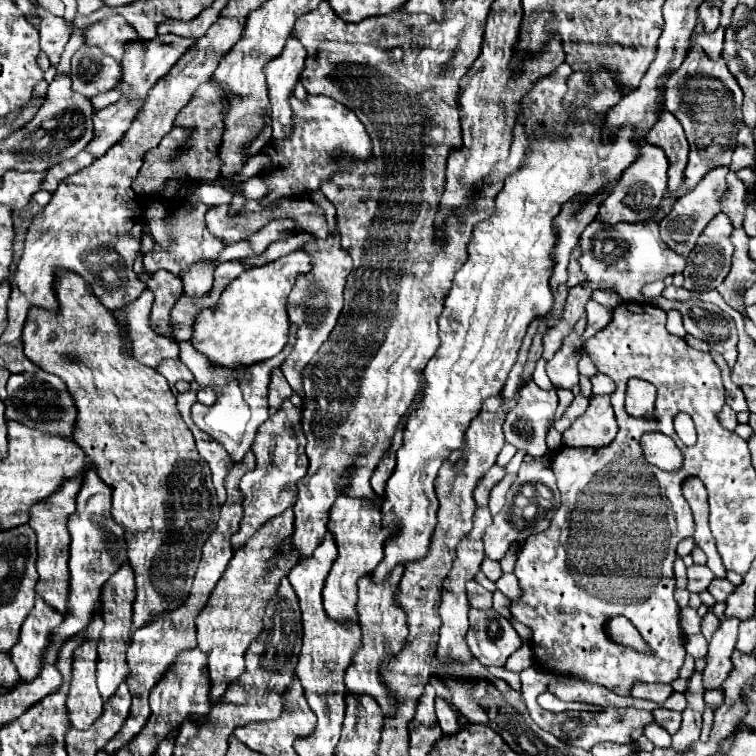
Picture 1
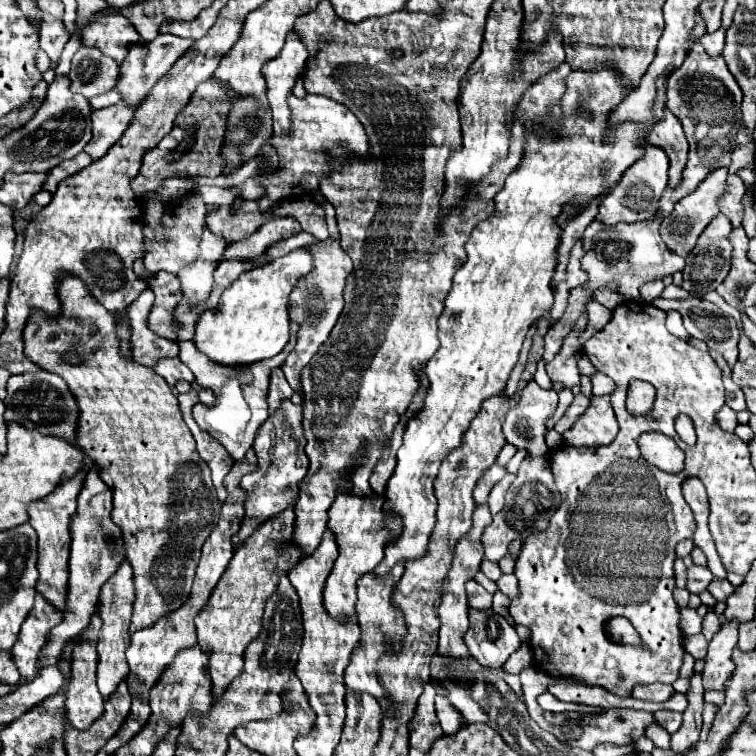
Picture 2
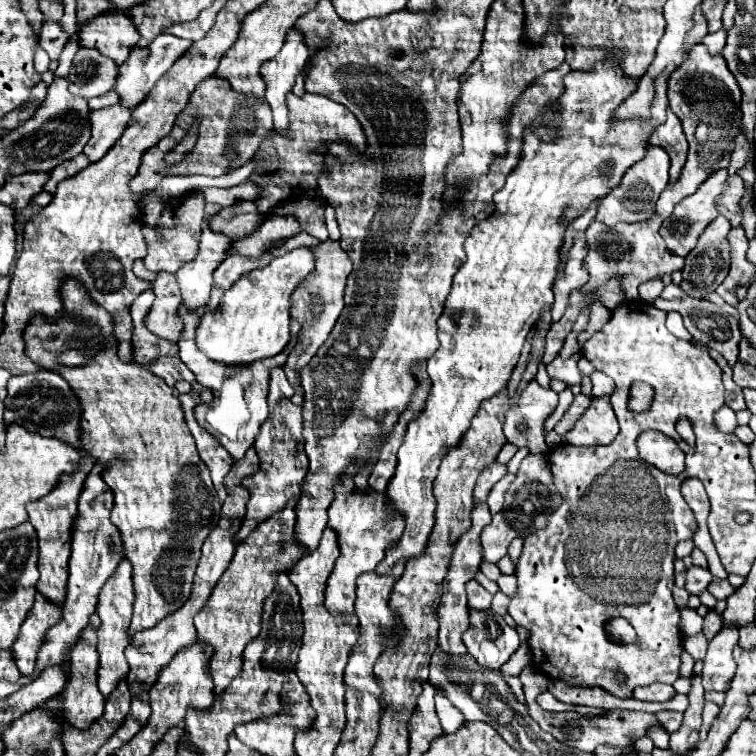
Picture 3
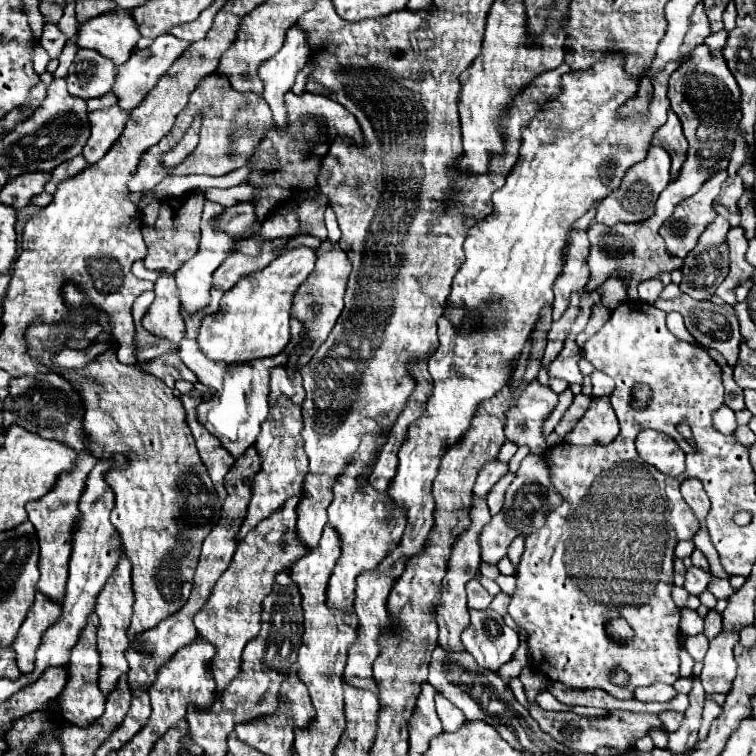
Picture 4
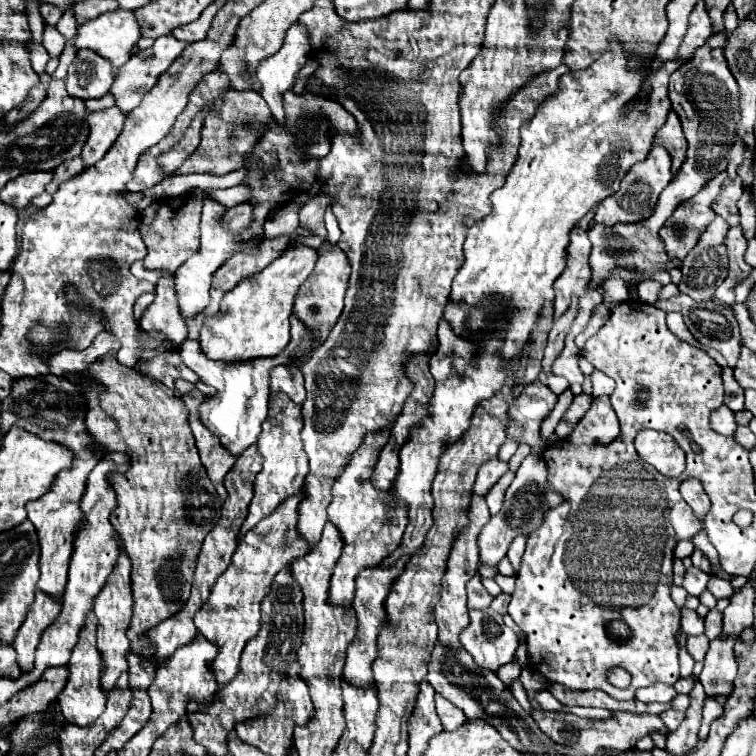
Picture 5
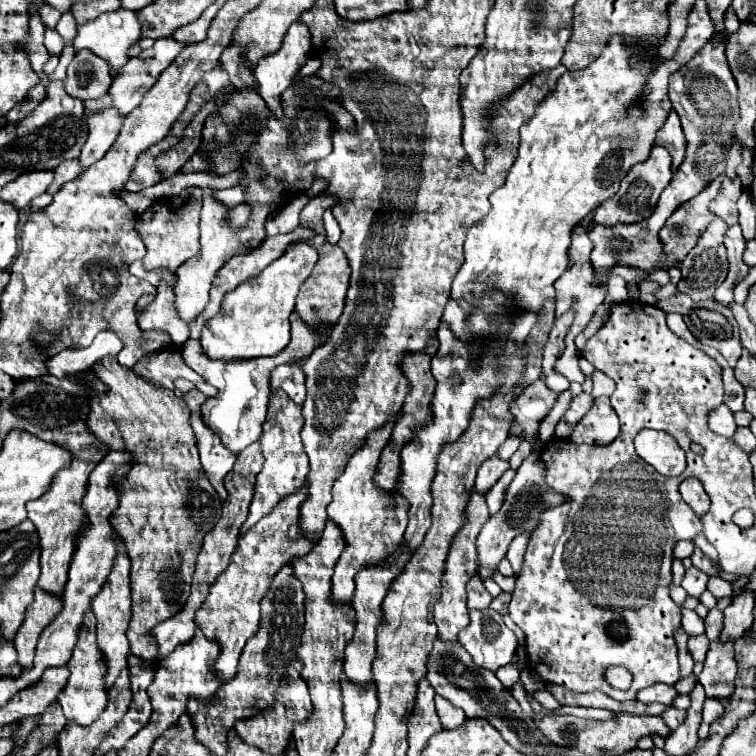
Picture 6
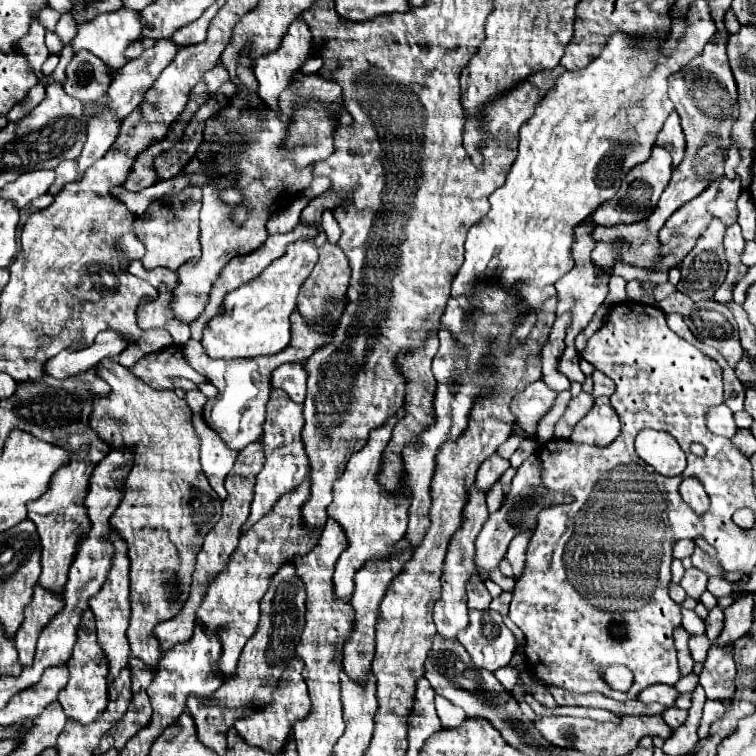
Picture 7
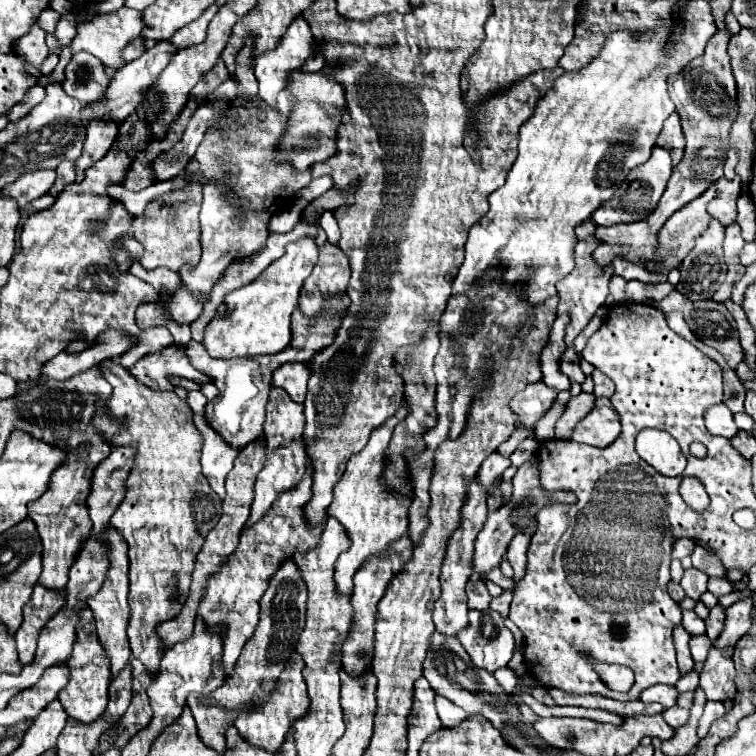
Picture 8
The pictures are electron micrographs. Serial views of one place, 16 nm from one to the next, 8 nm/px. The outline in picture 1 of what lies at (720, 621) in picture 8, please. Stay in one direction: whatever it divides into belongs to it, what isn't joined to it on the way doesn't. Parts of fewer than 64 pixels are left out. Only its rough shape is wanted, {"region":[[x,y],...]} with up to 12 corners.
{"region":[[712,612],[702,620],[702,634],[712,640],[720,620]]}

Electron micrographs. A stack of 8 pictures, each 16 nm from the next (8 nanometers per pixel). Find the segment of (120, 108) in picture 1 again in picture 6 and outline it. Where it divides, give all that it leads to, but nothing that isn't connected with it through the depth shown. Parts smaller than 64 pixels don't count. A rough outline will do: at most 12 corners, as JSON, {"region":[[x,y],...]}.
{"region":[[114,108],[88,116],[82,170],[110,150],[124,118]]}

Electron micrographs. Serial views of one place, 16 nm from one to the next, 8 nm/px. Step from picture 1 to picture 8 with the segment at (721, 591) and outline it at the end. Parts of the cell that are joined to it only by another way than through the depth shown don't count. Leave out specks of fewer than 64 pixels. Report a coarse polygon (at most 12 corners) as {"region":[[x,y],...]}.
{"region":[[710,578],[708,590],[714,596],[730,594],[734,588],[726,578]]}

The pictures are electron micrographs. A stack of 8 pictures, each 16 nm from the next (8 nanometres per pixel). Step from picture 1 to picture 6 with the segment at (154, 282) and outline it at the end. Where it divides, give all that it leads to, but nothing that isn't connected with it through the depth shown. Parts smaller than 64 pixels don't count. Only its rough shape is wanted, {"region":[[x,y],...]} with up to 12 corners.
{"region":[[160,282],[156,300],[138,312],[142,330],[166,330],[176,346],[190,338],[176,316],[174,290]]}

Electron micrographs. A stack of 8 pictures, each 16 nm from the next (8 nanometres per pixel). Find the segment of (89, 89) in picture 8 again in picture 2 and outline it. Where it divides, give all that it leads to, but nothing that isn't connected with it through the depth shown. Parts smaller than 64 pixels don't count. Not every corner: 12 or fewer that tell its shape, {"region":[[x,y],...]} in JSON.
{"region":[[82,46],[68,74],[84,98],[112,90],[120,66]]}

